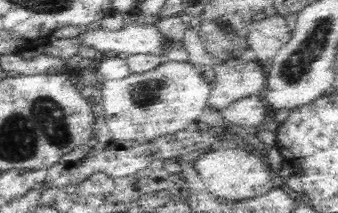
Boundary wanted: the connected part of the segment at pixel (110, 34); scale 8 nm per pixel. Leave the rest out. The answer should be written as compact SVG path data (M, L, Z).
M127 22L125 28L118 31L105 30L103 27L98 27L95 30L82 29L81 32L75 34L76 43L78 46L87 46L91 50L95 50L98 56L116 57L119 52L125 52L127 55L132 54L154 54L159 55L164 51L164 44L167 40L160 35L155 24L133 25Z

